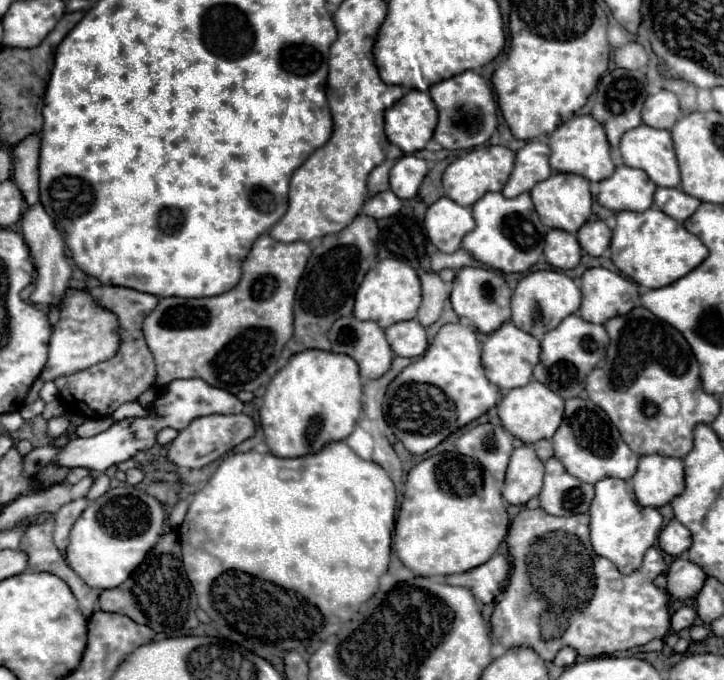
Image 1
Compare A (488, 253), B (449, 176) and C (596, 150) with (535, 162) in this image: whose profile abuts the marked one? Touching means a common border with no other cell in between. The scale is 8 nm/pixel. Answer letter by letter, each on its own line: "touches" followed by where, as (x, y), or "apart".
A: touches (515, 195)
B: touches (510, 172)
C: touches (549, 155)

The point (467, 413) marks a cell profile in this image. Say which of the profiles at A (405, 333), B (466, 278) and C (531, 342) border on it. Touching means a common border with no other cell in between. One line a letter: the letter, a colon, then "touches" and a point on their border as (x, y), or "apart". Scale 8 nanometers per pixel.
A: touches (424, 352)
B: touches (468, 323)
C: touches (486, 375)

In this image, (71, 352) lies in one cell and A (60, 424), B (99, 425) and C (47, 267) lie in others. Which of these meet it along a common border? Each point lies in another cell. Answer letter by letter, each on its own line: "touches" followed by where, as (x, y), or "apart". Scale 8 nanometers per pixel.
A: apart
B: apart
C: touches (64, 297)

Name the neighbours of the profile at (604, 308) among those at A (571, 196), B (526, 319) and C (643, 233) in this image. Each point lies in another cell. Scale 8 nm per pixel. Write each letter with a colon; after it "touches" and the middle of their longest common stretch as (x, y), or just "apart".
A: apart
B: touches (581, 295)
C: touches (630, 279)

